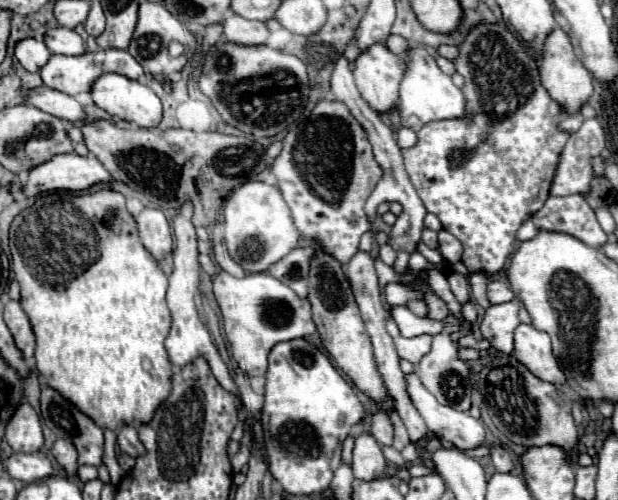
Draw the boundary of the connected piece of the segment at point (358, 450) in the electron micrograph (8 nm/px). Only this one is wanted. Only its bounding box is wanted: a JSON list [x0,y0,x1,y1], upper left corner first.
[353,434,387,480]

